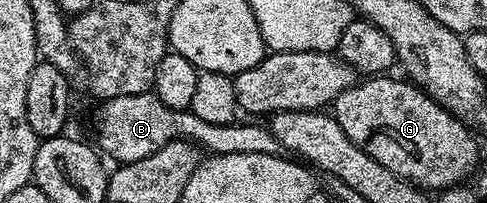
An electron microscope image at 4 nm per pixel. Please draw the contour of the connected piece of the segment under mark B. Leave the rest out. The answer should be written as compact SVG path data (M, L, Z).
M132 94L104 99L100 103L97 115L93 118L93 130L97 133L95 146L102 155L114 158L114 163L124 164L143 160L151 152L159 152L168 142L191 142L201 147L202 151L214 154L266 154L282 157L283 151L279 140L269 131L268 125L256 126L256 121L234 120L227 124L207 124L199 120L189 109L172 110L159 100L156 94Z

